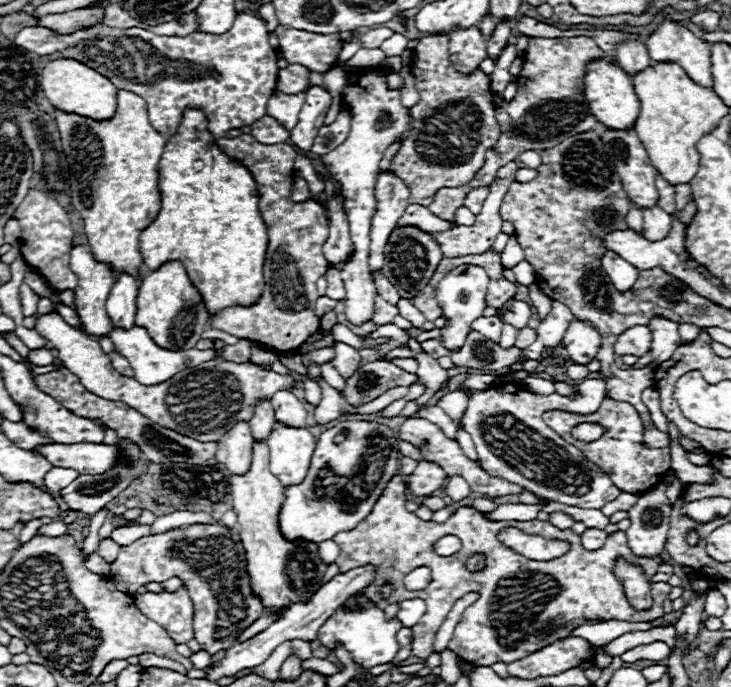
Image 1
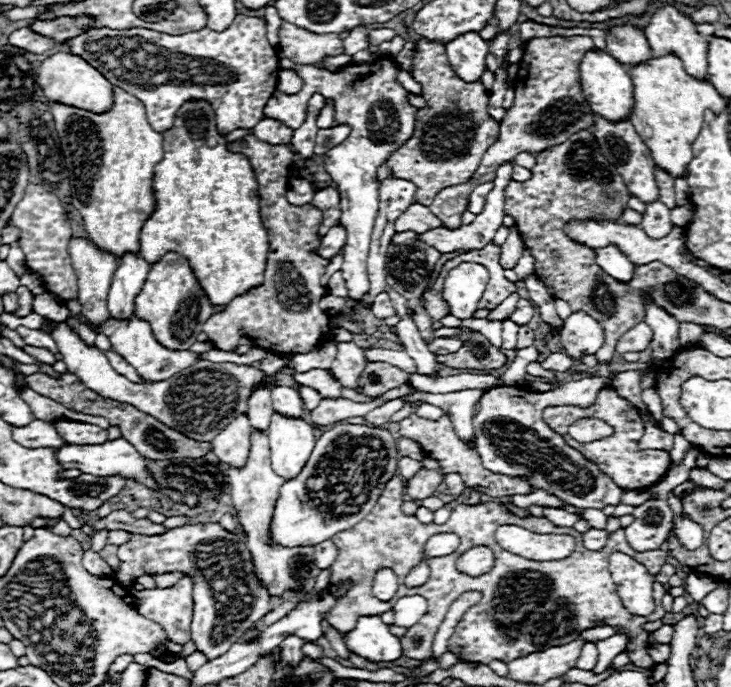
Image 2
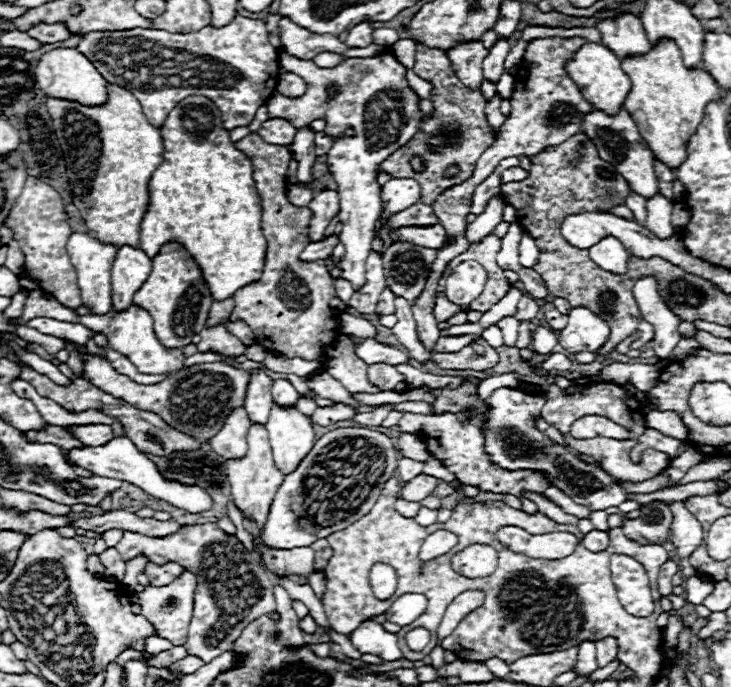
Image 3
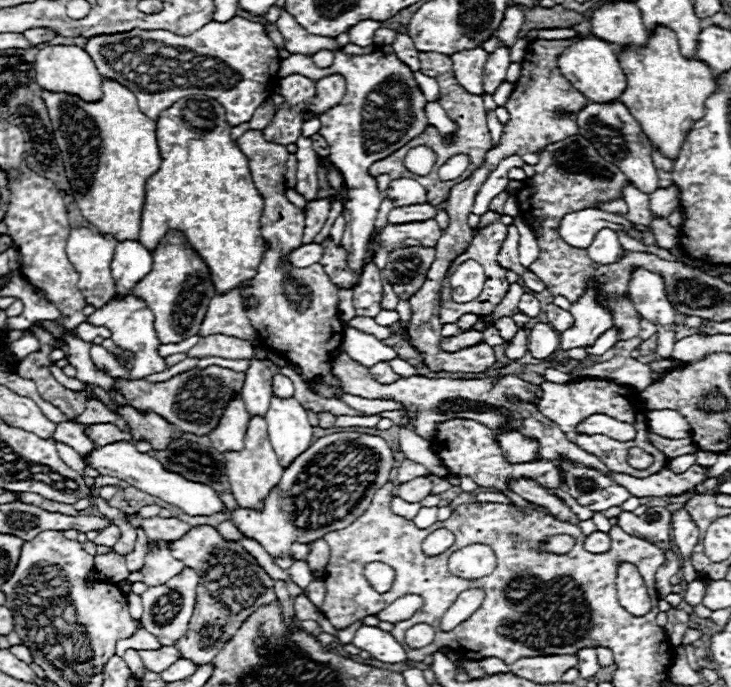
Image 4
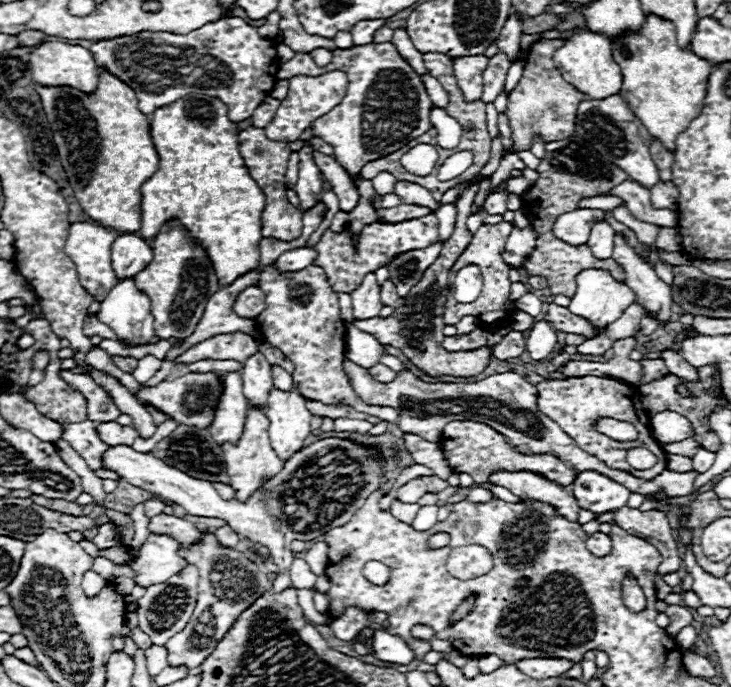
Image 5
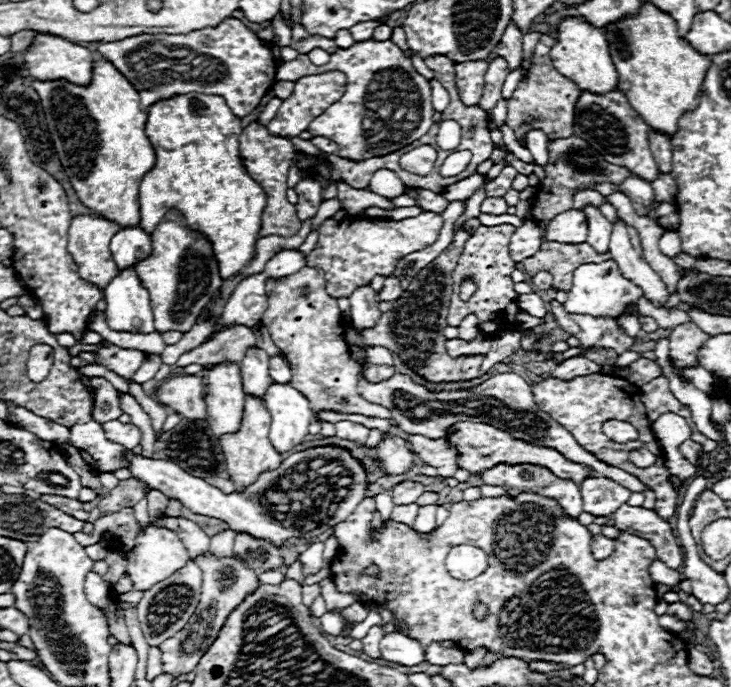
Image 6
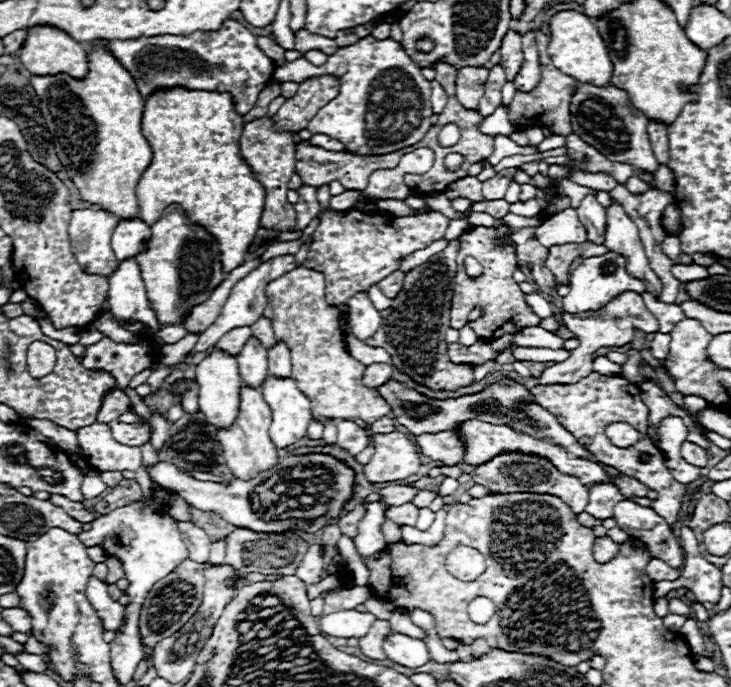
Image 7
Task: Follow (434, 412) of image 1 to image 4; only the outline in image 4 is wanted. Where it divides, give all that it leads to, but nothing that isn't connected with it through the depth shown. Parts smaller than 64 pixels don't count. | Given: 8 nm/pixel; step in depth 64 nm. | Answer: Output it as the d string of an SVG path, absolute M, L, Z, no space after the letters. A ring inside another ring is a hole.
M336 388L336 396L346 402L350 408L358 410L358 412L364 412L364 414L378 414L378 412L407 409L404 405L395 402L394 400L366 400L366 398L360 398L360 396L352 396L348 392L344 392L342 388Z

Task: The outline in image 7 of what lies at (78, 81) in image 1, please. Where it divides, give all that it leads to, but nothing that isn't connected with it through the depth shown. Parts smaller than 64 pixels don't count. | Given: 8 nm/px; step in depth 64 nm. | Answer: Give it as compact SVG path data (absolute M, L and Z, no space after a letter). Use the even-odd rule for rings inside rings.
M34 26L28 28L28 38L18 50L18 56L24 68L34 76L52 76L52 74L70 74L72 78L84 78L88 72L88 52L82 48L80 42L72 40L58 28L52 26Z

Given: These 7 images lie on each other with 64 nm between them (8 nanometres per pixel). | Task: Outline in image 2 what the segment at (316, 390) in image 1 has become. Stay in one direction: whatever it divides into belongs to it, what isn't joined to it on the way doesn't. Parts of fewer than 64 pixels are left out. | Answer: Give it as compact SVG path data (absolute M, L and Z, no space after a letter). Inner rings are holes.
M302 386L300 389L300 396L304 403L304 407L309 411L316 408L322 399L315 389L308 386Z

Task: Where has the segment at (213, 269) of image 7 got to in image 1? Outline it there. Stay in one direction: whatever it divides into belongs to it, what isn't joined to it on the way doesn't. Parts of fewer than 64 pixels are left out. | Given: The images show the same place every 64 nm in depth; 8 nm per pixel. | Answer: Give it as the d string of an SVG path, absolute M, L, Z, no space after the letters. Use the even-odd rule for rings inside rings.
M168 262L158 270L146 274L140 284L138 300L136 300L136 324L148 330L148 336L158 346L166 350L190 350L200 340L202 332L208 326L208 312L204 308L202 296L188 280L188 274L180 262Z

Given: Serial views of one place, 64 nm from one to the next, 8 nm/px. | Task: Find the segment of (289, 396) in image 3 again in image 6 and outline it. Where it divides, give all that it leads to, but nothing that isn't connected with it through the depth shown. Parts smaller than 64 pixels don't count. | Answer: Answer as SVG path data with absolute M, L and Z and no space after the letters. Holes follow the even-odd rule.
M280 356L270 358L270 376L274 382L290 382L290 368Z

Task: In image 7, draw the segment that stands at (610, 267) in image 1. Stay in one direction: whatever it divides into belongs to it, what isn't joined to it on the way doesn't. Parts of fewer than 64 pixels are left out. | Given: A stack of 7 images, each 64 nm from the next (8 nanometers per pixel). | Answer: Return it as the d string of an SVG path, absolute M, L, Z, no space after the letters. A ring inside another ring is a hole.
M586 196L578 208L580 222L584 222L586 232L588 232L588 242L594 244L604 244L606 238L606 212L598 204L594 196Z

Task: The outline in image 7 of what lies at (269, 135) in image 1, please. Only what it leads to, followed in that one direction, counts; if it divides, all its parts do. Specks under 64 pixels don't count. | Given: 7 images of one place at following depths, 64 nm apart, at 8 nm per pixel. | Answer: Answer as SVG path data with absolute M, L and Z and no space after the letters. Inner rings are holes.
M316 76L298 84L298 92L288 98L282 108L272 116L276 130L280 132L300 132L318 114L320 106L326 106L336 98L340 78L336 76Z

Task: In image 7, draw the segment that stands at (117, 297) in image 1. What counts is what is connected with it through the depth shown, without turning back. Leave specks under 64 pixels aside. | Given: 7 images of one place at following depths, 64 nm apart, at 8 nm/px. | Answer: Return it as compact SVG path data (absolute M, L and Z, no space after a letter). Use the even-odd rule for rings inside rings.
M140 218L134 220L120 220L114 234L112 234L112 250L116 258L122 262L126 258L134 258L144 250L148 242L150 228Z

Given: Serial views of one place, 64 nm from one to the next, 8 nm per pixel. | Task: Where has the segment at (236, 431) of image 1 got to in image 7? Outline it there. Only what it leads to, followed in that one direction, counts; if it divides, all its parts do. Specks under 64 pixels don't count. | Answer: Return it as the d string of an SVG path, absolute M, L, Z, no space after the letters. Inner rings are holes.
M220 350L212 352L204 362L200 362L196 366L196 382L200 384L198 402L200 402L202 414L216 428L230 428L236 422L238 412L240 412L240 386L242 386L242 378L240 378L240 372L238 372L236 358L226 354L226 352L220 352Z

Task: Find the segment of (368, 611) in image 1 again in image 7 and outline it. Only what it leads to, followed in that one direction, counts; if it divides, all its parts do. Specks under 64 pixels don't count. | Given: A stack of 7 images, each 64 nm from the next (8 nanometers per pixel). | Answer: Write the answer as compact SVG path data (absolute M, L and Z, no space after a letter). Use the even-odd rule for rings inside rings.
M388 634L388 638L382 644L388 660L406 666L406 668L418 668L426 662L430 662L430 654L424 640L410 638L406 634Z

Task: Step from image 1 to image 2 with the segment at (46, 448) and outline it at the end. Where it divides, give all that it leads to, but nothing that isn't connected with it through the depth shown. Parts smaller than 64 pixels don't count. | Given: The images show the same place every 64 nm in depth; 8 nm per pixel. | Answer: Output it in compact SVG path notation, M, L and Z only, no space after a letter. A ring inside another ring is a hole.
M124 438L112 440L112 442L104 442L104 444L84 444L84 446L66 444L62 448L56 448L56 460L60 462L60 466L78 468L84 474L92 474L92 476L114 476L114 474L120 474L120 476L126 476L126 478L136 478L138 482L146 484L148 488L156 488L156 482L146 476L146 470L144 470L144 466L146 466L144 462L146 460Z

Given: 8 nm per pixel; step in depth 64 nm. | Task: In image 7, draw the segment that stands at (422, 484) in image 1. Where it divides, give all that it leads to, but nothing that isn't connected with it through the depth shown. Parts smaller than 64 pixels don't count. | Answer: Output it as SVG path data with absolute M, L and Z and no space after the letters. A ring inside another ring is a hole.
M394 484L394 486L380 490L378 494L382 494L390 506L402 506L402 504L408 504L414 500L414 496L418 494L418 488L406 486L406 484Z

